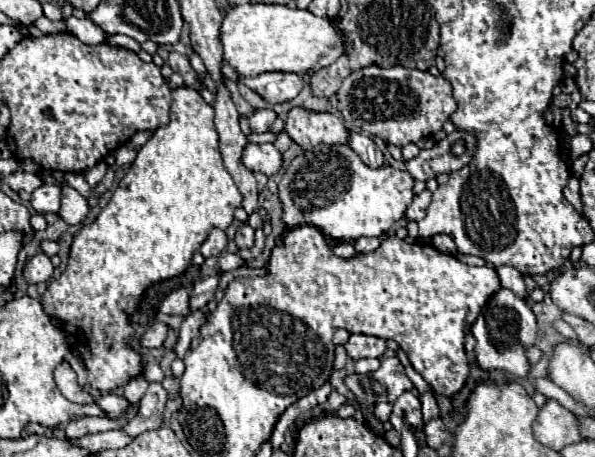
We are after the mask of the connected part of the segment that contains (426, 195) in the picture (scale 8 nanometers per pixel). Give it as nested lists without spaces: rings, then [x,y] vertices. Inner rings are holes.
[[[425,189],[420,193],[420,195],[416,195],[414,197],[414,201],[410,203],[410,207],[406,209],[406,219],[408,221],[422,221],[424,219],[424,215],[426,215],[426,208],[428,207],[428,203],[432,200],[432,192],[428,189]]]

